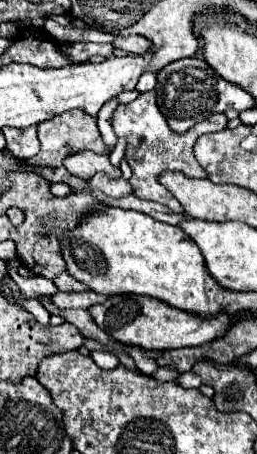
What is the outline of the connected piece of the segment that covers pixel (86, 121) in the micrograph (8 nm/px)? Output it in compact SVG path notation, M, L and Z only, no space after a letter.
M66 111L66 115L58 115L58 119L50 119L37 125L38 139L40 139L40 153L34 155L36 159L30 159L30 165L38 165L38 159L44 161L48 167L62 167L64 157L80 153L80 151L94 151L100 155L110 155L112 149L108 149L100 137L100 131L96 127L96 119L86 115L84 111Z

